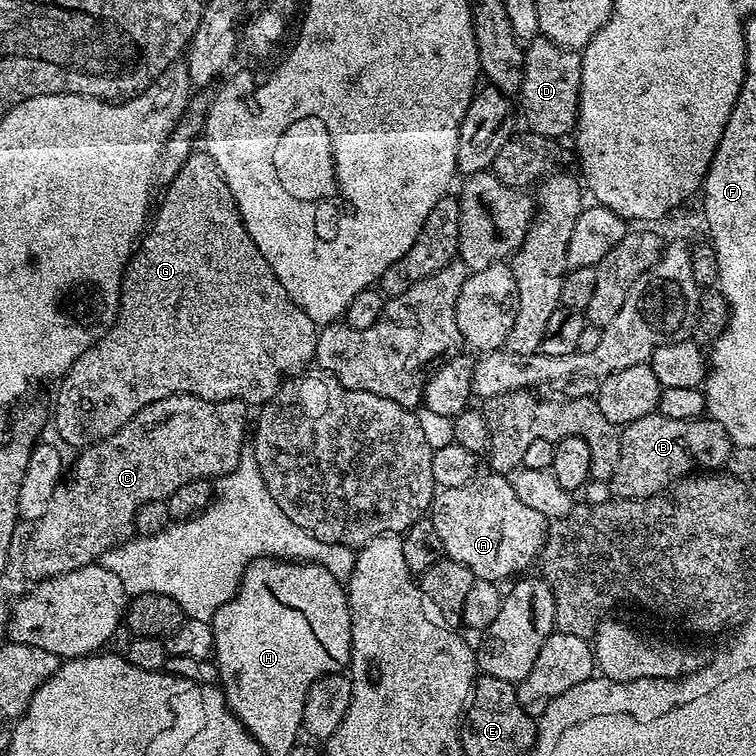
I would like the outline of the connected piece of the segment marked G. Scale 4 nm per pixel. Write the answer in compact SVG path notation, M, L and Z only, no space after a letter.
M203 150L193 151L178 170L178 174L171 177L167 184L164 201L157 212L155 209L150 227L143 233L124 270L120 287L120 309L114 326L97 344L86 349L59 381L60 389L56 392L56 405L50 408L50 420L51 423L52 420L56 423L56 430L61 438L70 447L76 448L75 450L83 450L89 444L96 443L98 438L114 434L122 426L126 426L126 422L139 414L147 404L167 396L197 396L203 400L242 400L249 406L263 406L275 398L276 392L285 380L301 375L313 363L318 325L292 301L290 294L286 294L282 282L278 282L274 270L270 270L270 262L266 262L258 246L254 246L244 225L244 219L241 218L238 206L234 202L234 194L230 194L230 186L226 186L226 178L222 170L218 170L214 158Z

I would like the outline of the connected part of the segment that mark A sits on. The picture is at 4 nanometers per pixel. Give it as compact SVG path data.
M486 472L486 475L478 474L462 486L440 488L432 498L430 518L434 522L434 530L438 530L438 538L442 538L445 557L466 566L475 579L492 583L525 573L522 571L537 561L547 536L545 516L519 501L511 479L503 473Z

